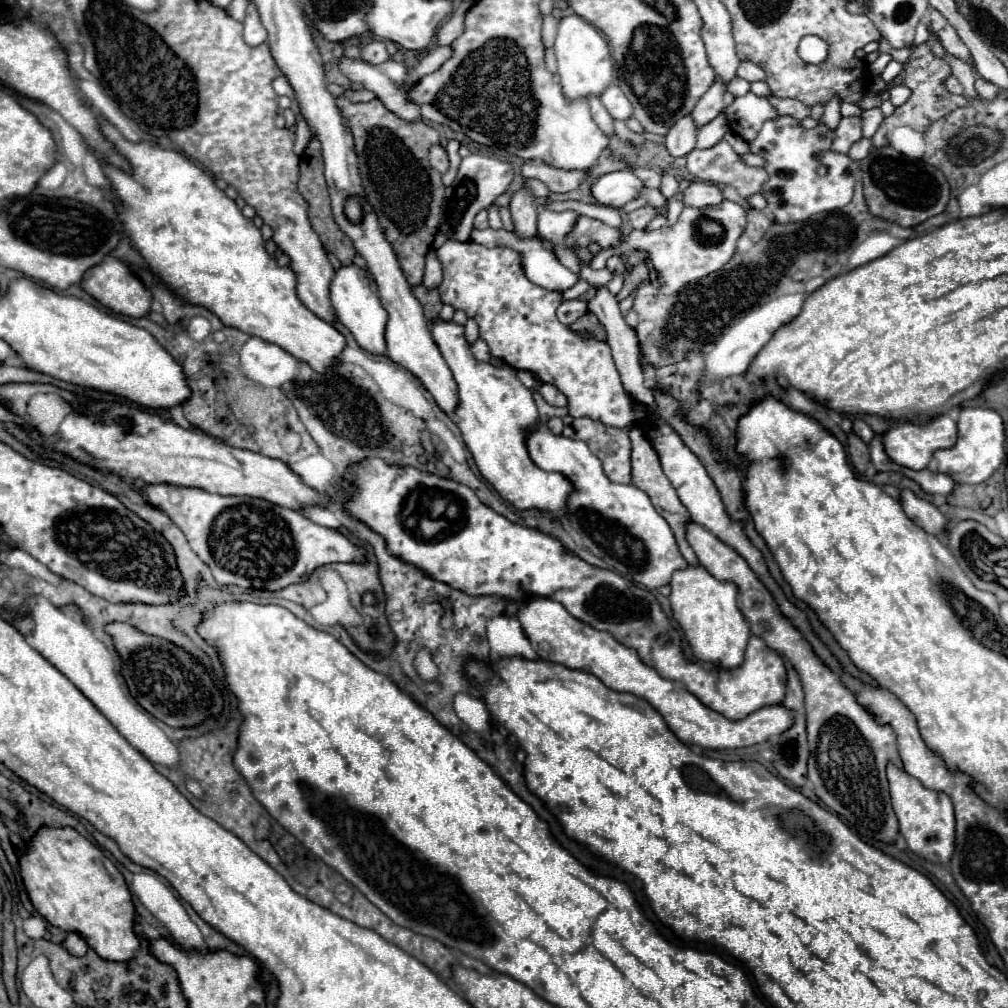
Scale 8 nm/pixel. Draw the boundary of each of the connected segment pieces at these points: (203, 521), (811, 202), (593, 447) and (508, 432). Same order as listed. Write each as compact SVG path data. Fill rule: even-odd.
M168 483L158 485L142 485L138 487L150 505L164 511L172 523L186 535L192 551L210 567L218 585L236 585L242 589L266 589L266 591L280 591L288 585L300 583L310 579L312 573L330 563L362 563L366 557L366 549L352 543L346 535L334 529L326 529L316 525L314 521L306 519L298 511L278 507L264 499L254 497L222 497L212 495L204 489L188 489Z
M780 115L776 119L766 121L758 137L750 141L750 153L756 153L766 161L764 169L768 173L768 181L762 185L762 195L766 199L766 209L770 211L776 223L800 223L810 219L812 215L834 211L850 203L858 179L858 163L844 153L832 151L832 139L834 139L834 129L826 127L824 123L818 123L812 129L804 129L796 117Z
M562 417L564 435L570 439L582 439L590 451L602 461L604 473L614 483L632 483L630 477L630 437L626 429L606 427L588 417L574 419Z
M434 319L430 325L432 339L458 385L458 405L452 413L452 421L462 431L462 439L474 455L484 479L518 509L540 509L554 517L564 515L572 485L564 475L536 467L526 451L526 433L538 423L538 411L530 389L516 377L516 369L510 365L492 367L490 363L478 363L464 337L464 325L442 319Z

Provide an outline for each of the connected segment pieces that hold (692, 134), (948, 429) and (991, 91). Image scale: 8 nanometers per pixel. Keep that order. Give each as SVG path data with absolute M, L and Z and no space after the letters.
M684 115L682 119L678 119L678 123L674 123L674 127L670 127L670 131L664 135L666 149L670 151L670 155L672 157L688 155L696 145L696 131L698 127L694 127L692 115Z
M938 415L938 417L932 417L924 425L918 425L918 423L912 423L912 421L898 421L882 435L882 443L884 443L886 455L890 455L890 459L894 463L918 471L918 469L928 467L928 463L932 459L932 453L936 449L952 447L956 443L956 437L958 437L956 433L958 433L956 423L948 415Z
M982 77L976 79L976 91L978 91L978 97L980 99L986 99L986 101L994 99L994 95L996 95L996 87L990 81L982 79Z

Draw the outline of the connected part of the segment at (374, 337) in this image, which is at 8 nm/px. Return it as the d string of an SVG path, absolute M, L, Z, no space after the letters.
M342 265L340 269L336 269L334 279L330 283L330 301L336 311L338 321L352 331L352 335L356 337L356 341L362 349L376 353L376 355L386 353L384 327L388 321L388 313L382 307L378 295L374 291L370 291L370 281L368 281L364 269L360 269L358 265Z

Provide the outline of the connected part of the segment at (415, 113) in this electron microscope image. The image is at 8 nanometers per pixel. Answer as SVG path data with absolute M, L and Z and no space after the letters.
M354 35L350 39L346 39L342 43L344 47L344 57L338 61L338 69L342 75L346 75L350 81L356 81L356 83L362 83L368 91L374 91L376 97L392 111L396 113L398 117L402 117L404 121L418 121L420 119L420 109L418 105L414 105L406 91L402 91L402 85L406 83L406 63L404 61L394 61L394 59L388 59L386 63L380 63L380 65L370 65L366 61L362 61L360 53L362 53L362 37L360 35Z

